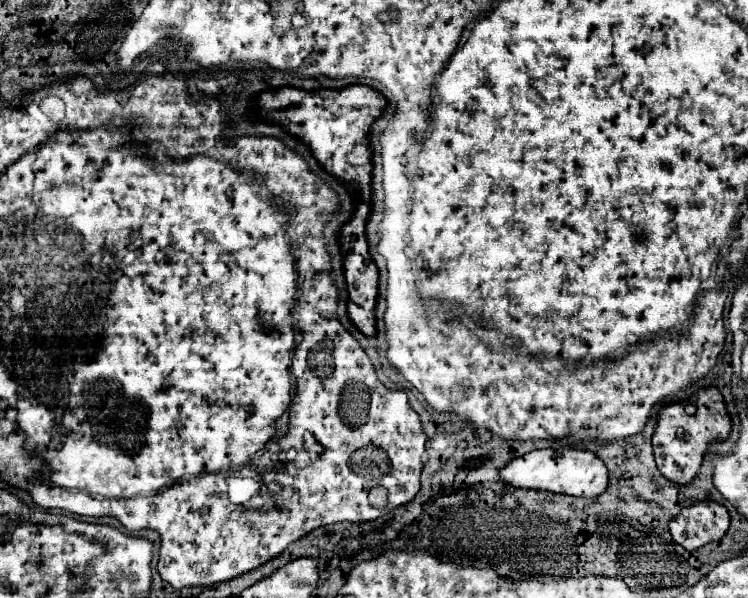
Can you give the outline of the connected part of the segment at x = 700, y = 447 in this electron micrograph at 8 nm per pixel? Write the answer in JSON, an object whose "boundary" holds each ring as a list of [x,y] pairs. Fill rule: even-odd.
{"boundary":[[[718,388],[700,390],[694,396],[690,396],[686,402],[678,402],[662,408],[658,414],[658,426],[652,436],[658,470],[676,484],[688,484],[688,480],[696,478],[696,472],[700,470],[700,464],[704,460],[704,454],[708,452],[710,442],[728,440],[730,430],[732,430],[732,418],[726,410],[724,398],[718,392]],[[688,402],[696,406],[696,414],[686,414],[684,406]]]}

